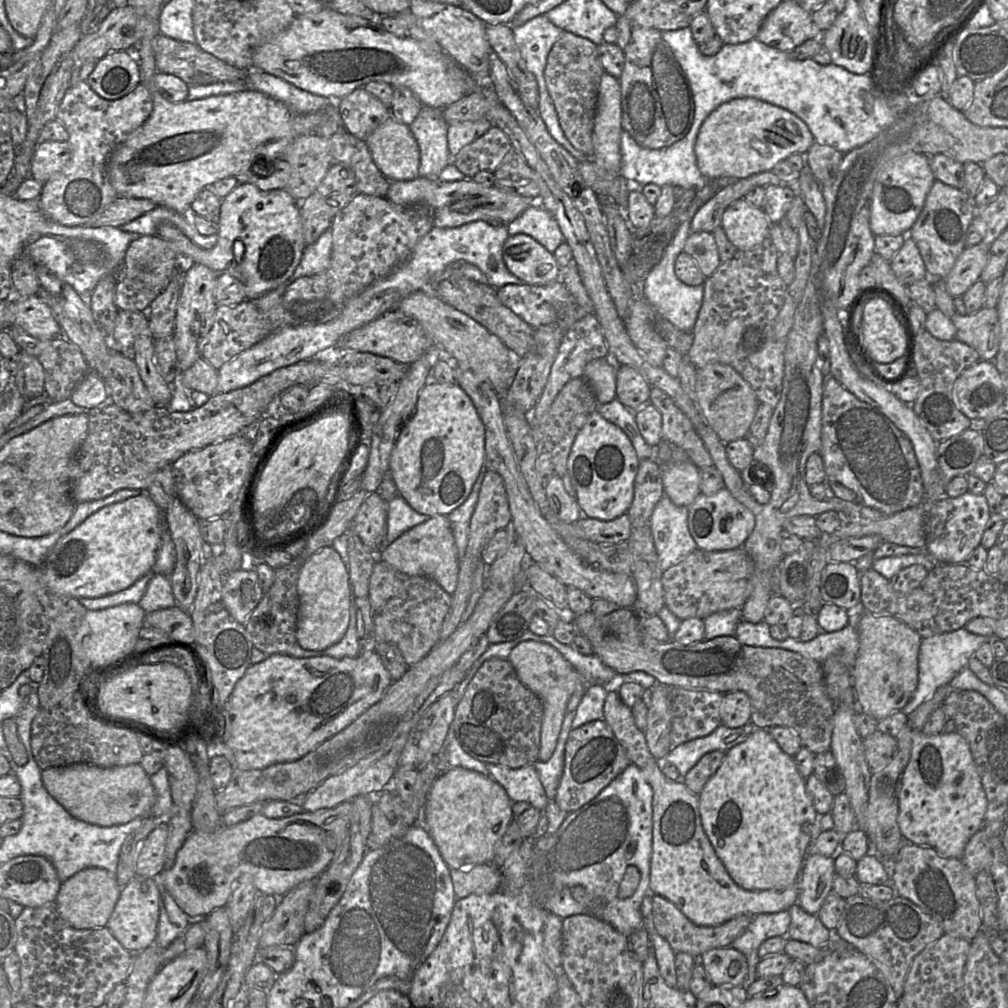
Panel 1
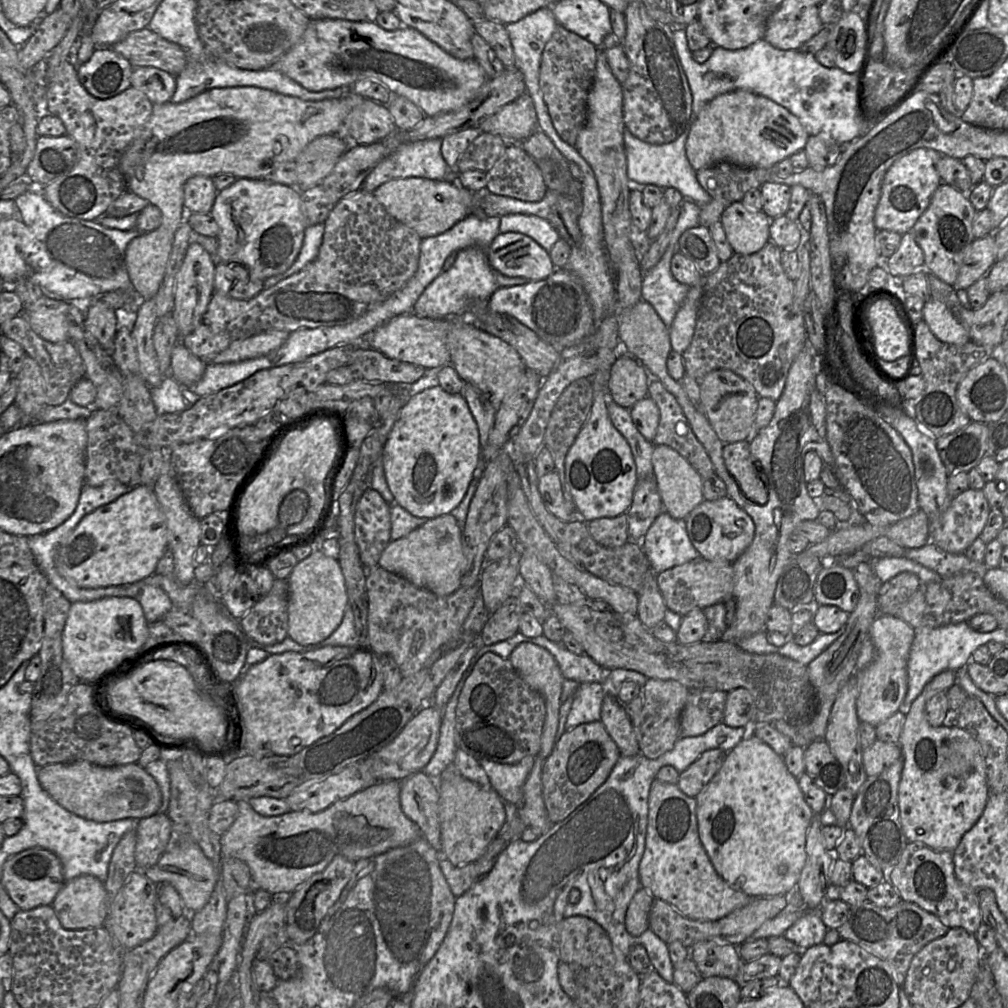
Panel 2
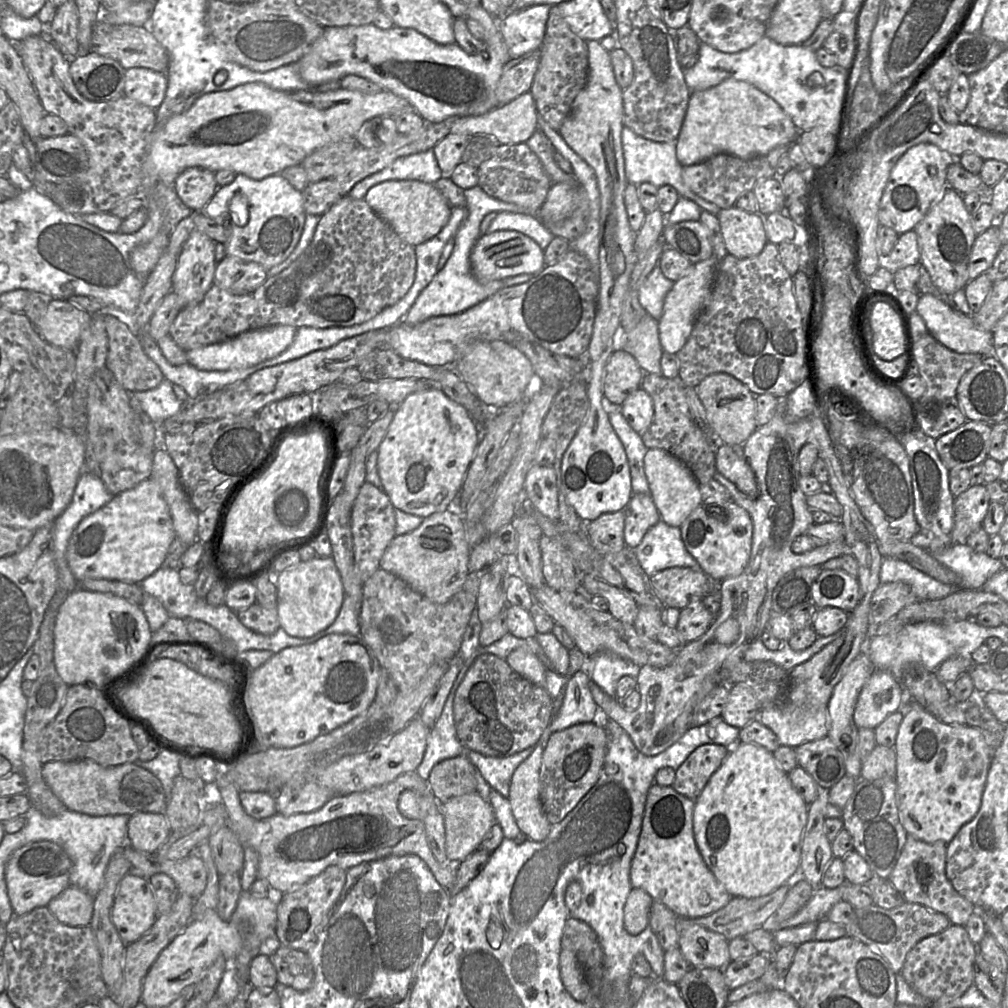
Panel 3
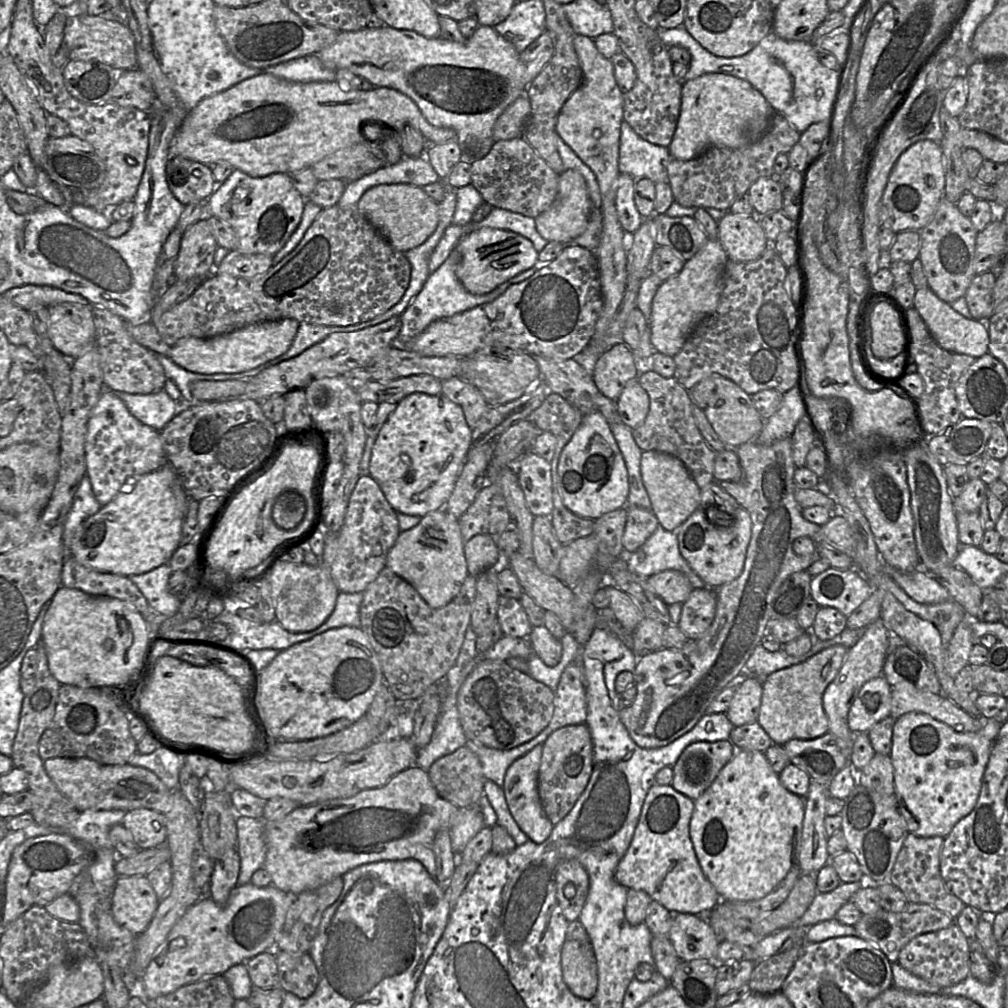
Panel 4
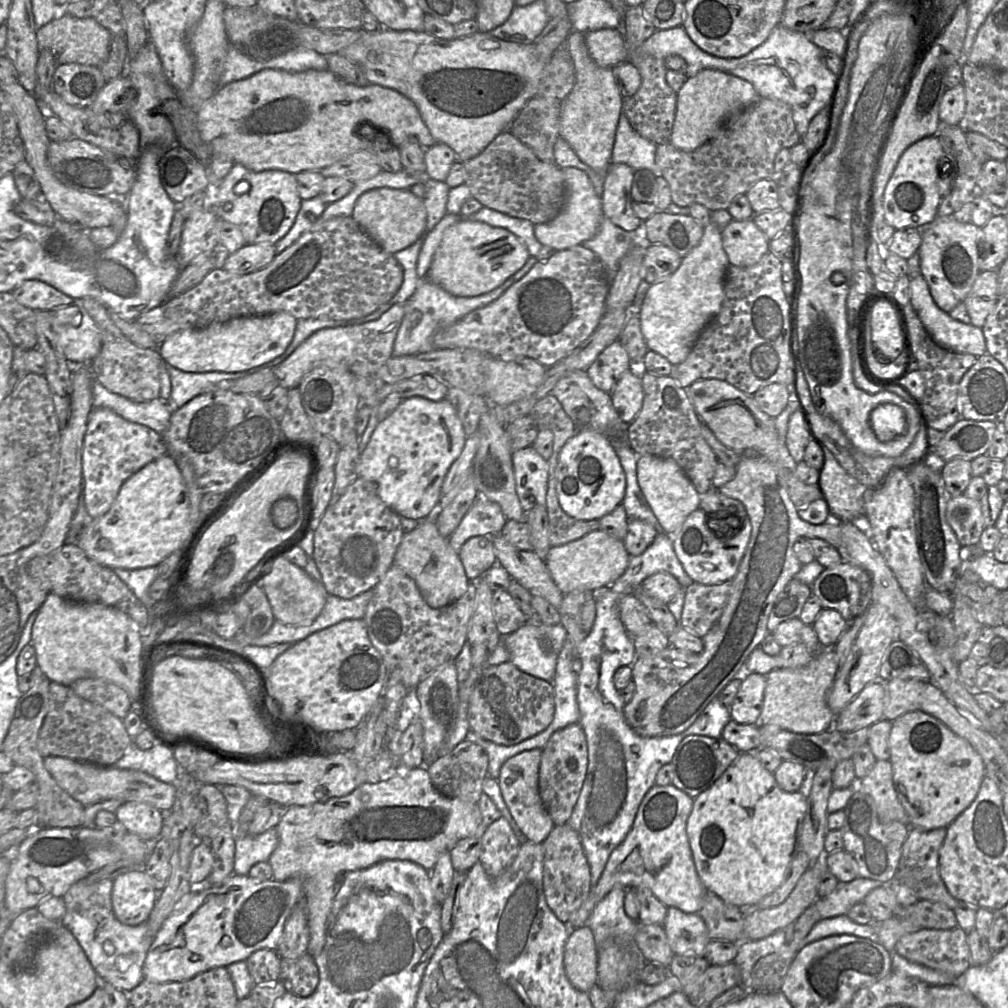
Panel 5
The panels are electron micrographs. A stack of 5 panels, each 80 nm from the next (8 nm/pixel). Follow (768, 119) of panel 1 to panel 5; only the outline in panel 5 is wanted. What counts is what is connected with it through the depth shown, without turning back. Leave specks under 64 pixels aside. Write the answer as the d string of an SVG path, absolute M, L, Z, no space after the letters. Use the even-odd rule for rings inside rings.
M703 69L694 77L687 78L677 93L676 114L669 142L680 150L694 151L714 137L731 115L750 107L760 98L753 85L748 81L716 69Z

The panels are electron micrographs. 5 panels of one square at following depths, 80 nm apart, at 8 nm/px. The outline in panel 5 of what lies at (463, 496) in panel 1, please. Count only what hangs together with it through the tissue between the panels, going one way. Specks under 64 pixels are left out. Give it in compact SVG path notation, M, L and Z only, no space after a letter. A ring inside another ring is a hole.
M420 396L407 398L377 424L370 441L360 453L357 475L374 482L380 499L399 516L422 521L436 515L443 480L461 454L466 440L463 425L448 399L431 401Z

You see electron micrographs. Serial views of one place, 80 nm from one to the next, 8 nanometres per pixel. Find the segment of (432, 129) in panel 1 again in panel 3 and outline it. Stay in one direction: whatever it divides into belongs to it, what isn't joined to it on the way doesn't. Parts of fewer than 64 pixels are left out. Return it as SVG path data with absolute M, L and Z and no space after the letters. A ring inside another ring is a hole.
M428 149L397 158L387 167L356 183L346 196L363 199L372 186L388 180L418 180L433 184L440 178L442 178L442 172L434 152Z

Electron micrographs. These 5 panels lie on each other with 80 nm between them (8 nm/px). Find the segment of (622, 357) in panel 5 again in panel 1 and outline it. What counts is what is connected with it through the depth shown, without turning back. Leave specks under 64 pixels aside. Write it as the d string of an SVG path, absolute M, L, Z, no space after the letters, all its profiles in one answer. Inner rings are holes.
M618 365L616 372L616 399L631 411L650 402L651 385L636 369Z

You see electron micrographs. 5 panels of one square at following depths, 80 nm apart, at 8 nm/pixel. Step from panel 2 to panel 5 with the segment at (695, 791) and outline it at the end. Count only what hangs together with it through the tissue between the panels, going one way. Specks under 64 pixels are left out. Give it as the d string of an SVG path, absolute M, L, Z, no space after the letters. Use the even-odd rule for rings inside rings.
M702 735L685 737L672 760L672 784L692 798L707 790L738 758L740 752L722 738L715 739Z

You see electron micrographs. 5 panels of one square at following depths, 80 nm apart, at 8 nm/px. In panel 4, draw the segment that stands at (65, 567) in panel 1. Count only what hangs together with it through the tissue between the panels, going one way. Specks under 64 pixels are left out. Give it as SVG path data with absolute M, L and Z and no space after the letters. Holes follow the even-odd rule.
M169 463L128 481L109 503L78 526L71 556L85 567L124 576L167 564L179 546L188 499Z

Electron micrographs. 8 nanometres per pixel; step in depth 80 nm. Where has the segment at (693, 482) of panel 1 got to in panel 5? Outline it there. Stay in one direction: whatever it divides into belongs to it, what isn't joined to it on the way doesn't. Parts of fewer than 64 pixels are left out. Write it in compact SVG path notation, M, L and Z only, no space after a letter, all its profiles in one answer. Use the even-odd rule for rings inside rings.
M639 455L637 477L651 510L662 530L669 536L675 535L687 517L700 508L700 494L680 466L672 459L654 455Z

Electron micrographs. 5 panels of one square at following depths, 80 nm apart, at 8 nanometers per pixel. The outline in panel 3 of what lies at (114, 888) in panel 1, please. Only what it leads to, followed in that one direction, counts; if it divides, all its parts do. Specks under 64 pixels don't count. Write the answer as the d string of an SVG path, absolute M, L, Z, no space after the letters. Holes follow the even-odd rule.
M69 885L46 906L57 920L68 926L89 926L94 908L94 897Z

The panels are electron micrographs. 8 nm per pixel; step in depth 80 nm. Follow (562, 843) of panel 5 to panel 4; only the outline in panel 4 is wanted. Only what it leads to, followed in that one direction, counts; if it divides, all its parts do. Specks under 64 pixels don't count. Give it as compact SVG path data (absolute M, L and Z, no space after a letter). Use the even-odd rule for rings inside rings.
M576 859L564 860L555 869L556 898L568 922L579 919L589 892L589 875Z

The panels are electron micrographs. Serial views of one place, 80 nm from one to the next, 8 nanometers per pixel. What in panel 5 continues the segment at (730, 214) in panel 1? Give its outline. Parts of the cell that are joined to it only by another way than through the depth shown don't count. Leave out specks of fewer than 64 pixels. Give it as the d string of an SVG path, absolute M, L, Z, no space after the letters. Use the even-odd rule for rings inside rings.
M753 219L732 220L721 229L723 248L730 265L752 266L769 252L770 239Z

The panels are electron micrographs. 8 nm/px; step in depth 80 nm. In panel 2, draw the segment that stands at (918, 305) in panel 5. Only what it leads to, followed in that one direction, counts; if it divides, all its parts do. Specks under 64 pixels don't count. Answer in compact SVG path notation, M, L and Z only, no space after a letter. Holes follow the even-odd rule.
M928 299L924 303L922 314L930 331L940 341L956 345L970 341L967 331L942 302Z

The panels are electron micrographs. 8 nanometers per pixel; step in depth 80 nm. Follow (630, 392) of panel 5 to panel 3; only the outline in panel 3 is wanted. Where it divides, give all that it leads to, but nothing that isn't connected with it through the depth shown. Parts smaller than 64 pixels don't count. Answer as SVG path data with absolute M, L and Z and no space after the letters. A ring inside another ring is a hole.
M640 387L624 400L620 411L633 430L642 434L650 426L654 416L652 398Z

